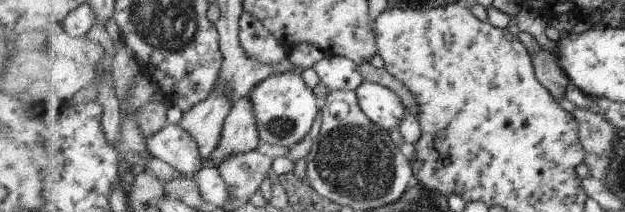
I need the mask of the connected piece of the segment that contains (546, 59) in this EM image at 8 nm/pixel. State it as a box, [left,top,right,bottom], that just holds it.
[532,49,570,99]

